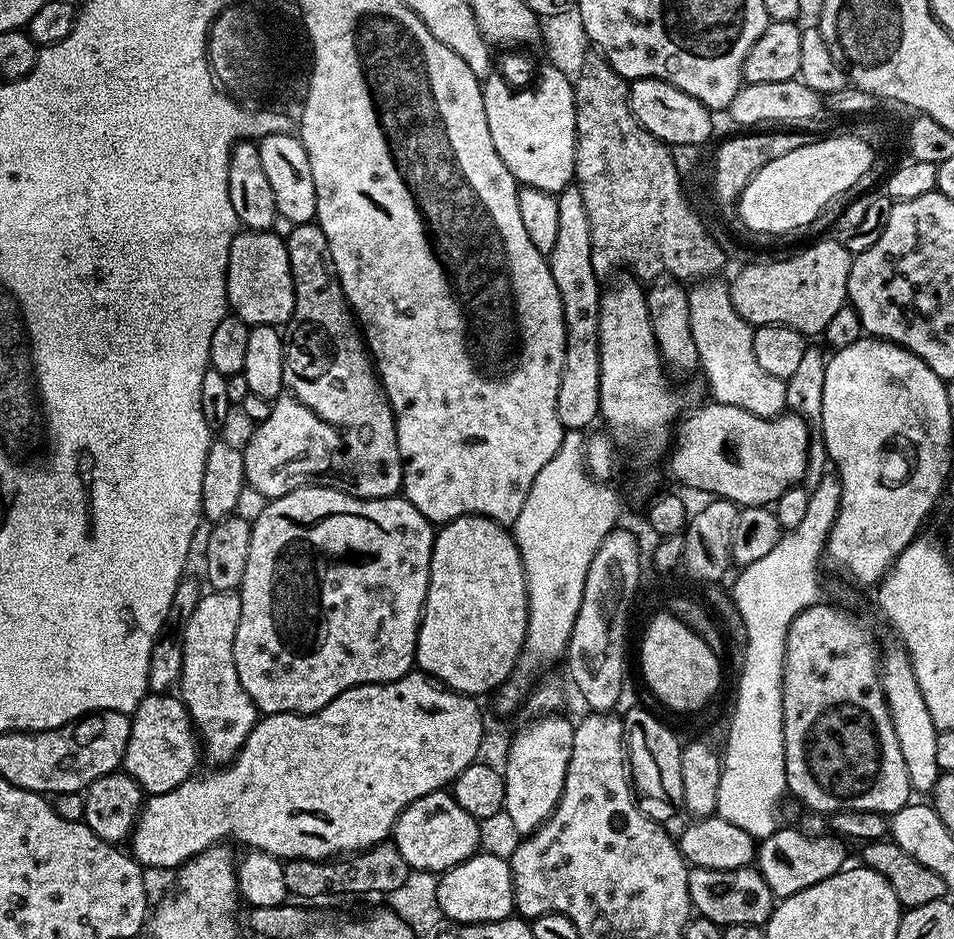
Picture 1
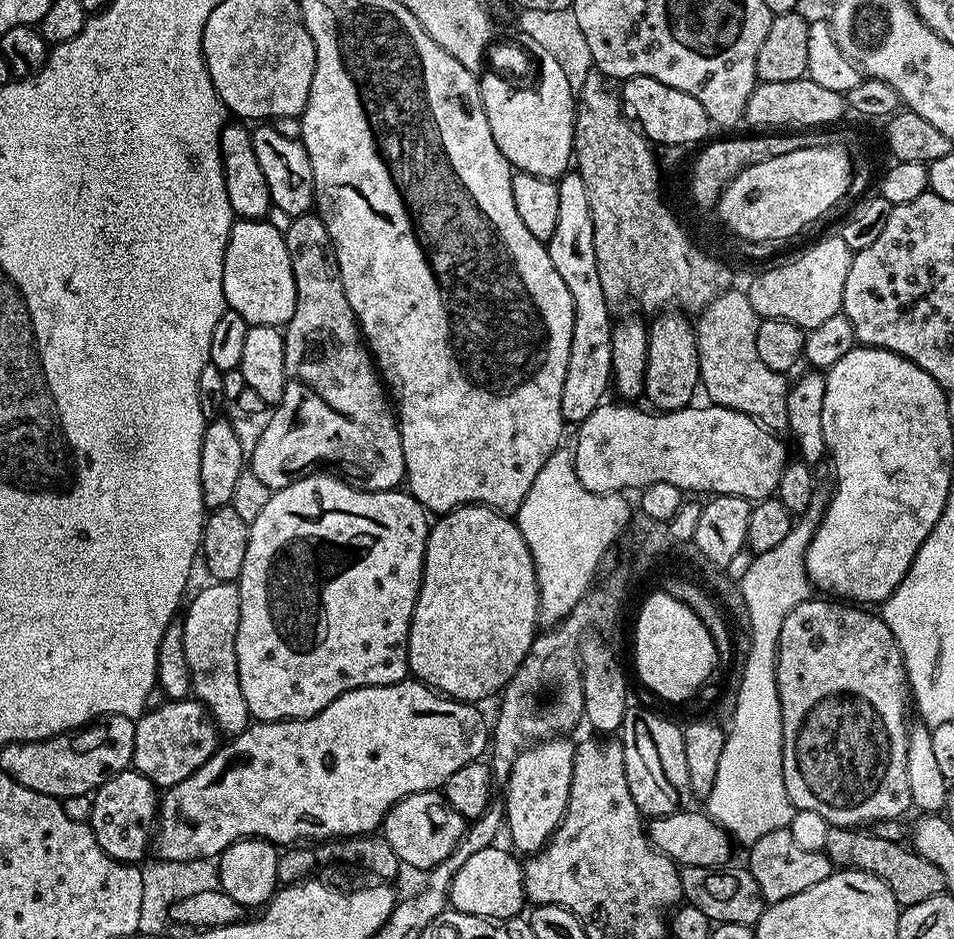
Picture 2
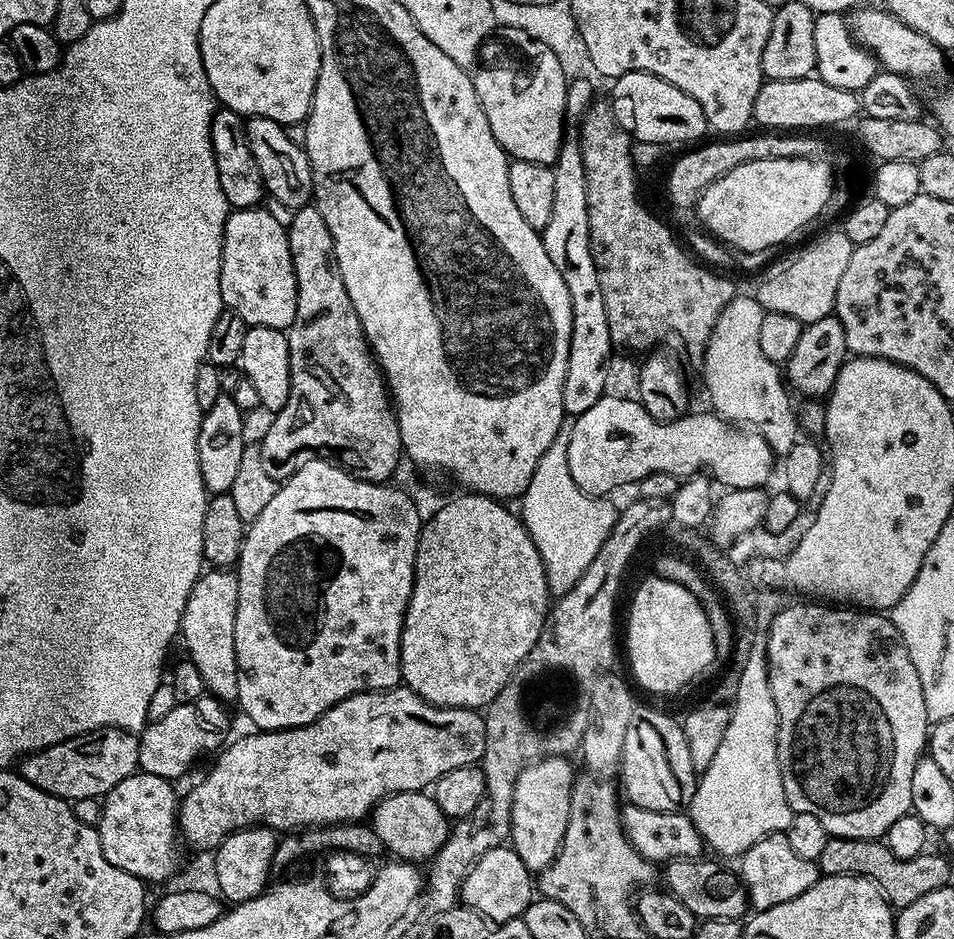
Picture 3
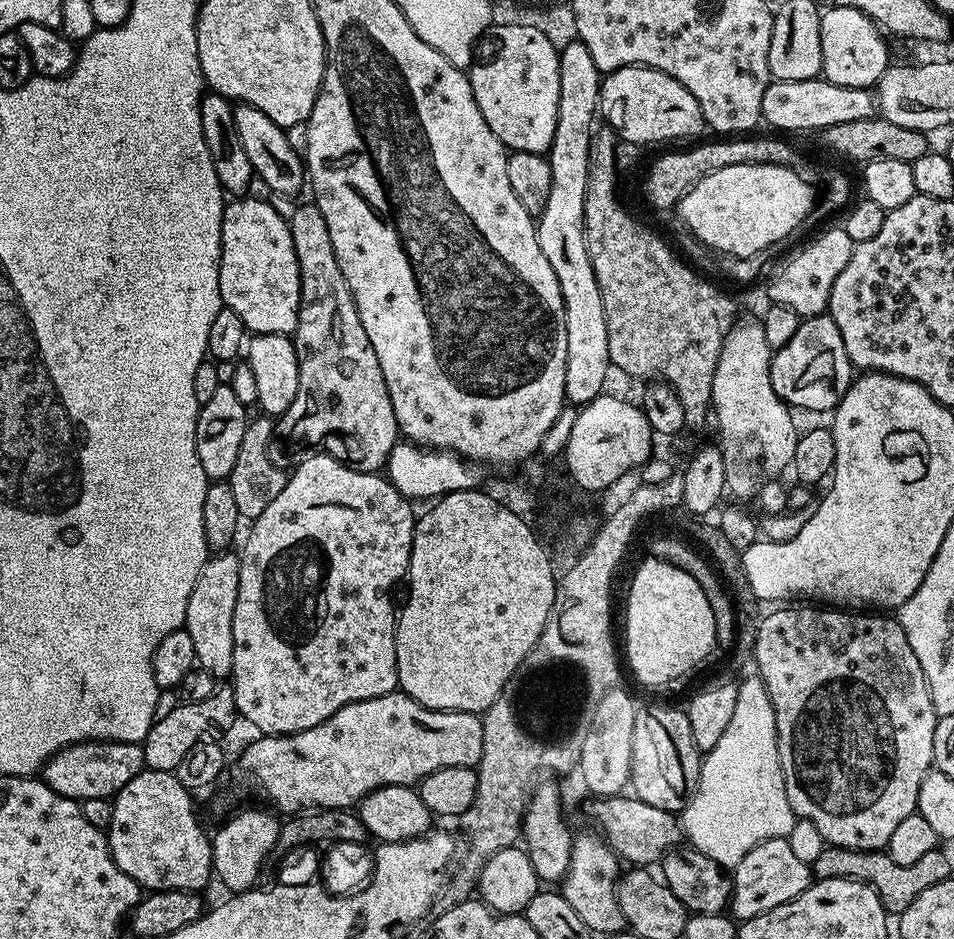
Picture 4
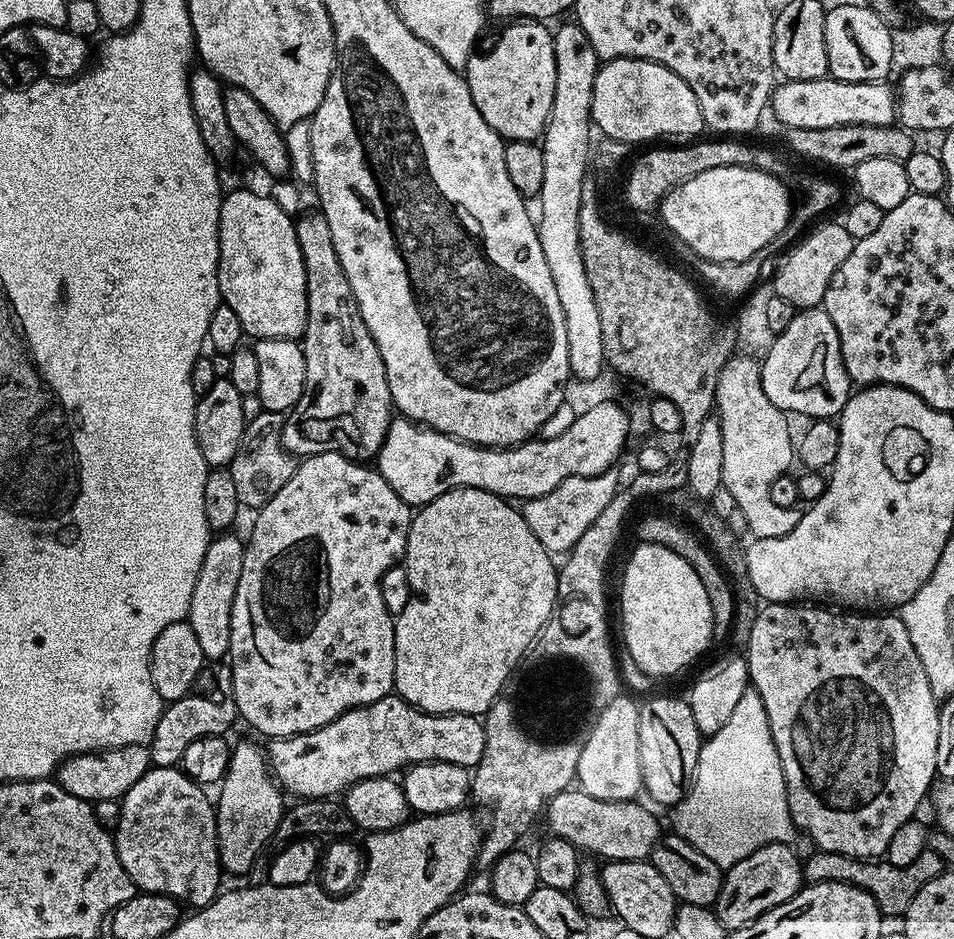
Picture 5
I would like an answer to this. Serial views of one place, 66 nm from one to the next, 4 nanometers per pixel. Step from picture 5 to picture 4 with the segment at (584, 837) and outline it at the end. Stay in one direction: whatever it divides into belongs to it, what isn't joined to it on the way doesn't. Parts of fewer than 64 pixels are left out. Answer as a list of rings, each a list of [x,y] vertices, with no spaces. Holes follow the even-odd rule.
[[[634,794],[605,796],[593,799],[591,802],[592,816],[601,824],[599,827],[603,835],[621,861],[629,865],[655,865],[663,860],[669,850],[681,843],[682,829],[677,813],[658,810],[658,806],[650,806],[650,802],[642,802]]]

